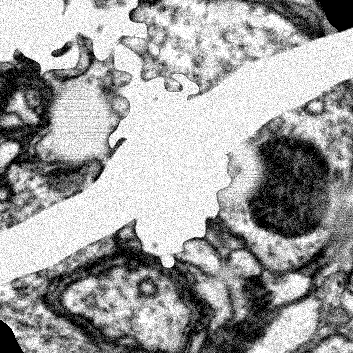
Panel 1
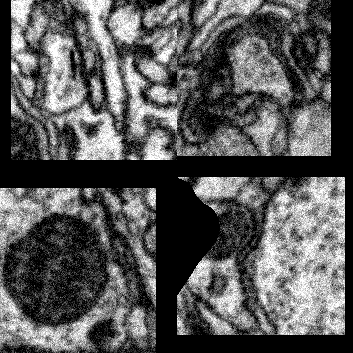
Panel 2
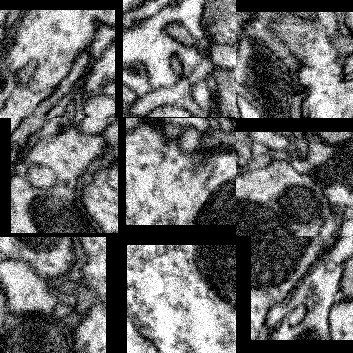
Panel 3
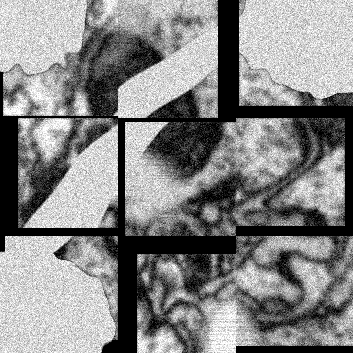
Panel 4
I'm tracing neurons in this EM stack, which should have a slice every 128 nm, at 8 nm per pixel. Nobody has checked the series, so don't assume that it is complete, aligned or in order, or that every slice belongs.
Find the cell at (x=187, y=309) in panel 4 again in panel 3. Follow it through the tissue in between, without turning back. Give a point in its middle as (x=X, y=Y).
(x=226, y=8)

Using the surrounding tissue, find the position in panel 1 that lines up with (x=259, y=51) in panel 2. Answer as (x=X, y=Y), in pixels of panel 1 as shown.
(x=172, y=307)

